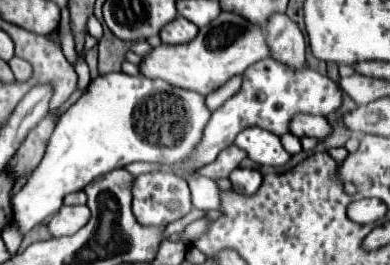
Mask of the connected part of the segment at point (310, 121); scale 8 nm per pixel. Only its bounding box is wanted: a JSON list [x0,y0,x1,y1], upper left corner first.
[291,114,333,140]

